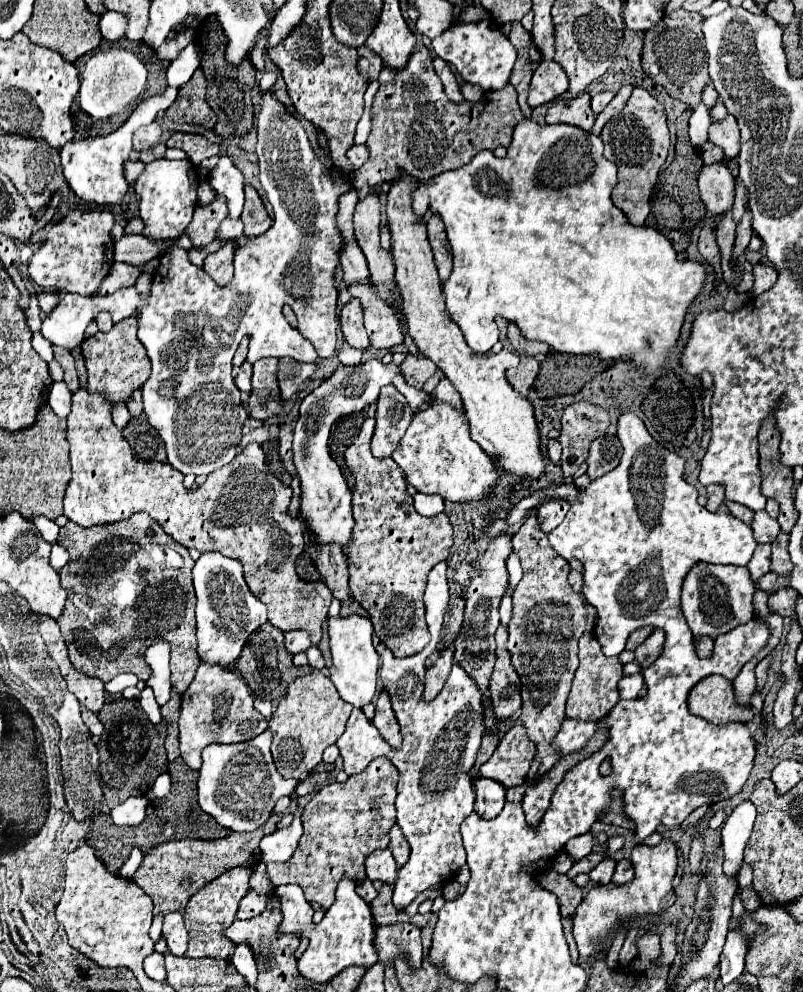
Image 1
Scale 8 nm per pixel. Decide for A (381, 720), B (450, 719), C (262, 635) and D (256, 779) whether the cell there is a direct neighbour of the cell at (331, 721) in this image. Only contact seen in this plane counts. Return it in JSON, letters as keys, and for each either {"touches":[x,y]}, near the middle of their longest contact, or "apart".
{"A":"apart","B":{"touches":[344,726]},"C":{"touches":[286,691]},"D":{"touches":[274,762]}}

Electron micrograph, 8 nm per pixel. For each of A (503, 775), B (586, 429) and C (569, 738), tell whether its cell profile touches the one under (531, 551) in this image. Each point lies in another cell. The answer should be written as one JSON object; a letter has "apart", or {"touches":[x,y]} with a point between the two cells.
{"A":{"touches":[532,741]},"B":"apart","C":{"touches":[554,736]}}

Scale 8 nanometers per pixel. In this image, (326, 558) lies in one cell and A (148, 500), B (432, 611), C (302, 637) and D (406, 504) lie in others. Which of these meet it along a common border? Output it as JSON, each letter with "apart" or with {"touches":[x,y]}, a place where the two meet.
{"A":{"touches":[327,586]},"B":"apart","C":"apart","D":{"touches":[348,572]}}

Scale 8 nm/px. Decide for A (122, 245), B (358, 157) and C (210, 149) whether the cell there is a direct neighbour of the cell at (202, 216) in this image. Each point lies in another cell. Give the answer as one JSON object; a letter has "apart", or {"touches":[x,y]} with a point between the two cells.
{"A":{"touches":[189,238]},"B":"apart","C":"apart"}

